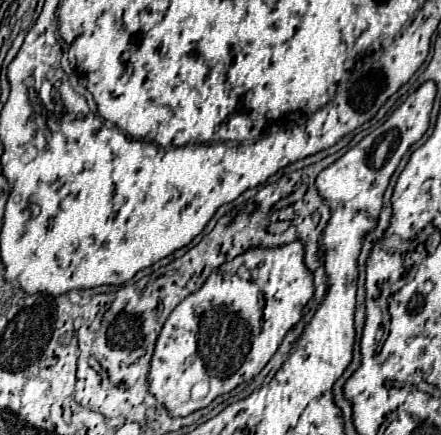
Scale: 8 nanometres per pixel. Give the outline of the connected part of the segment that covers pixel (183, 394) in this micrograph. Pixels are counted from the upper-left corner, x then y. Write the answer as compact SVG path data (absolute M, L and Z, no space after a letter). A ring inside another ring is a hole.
M296 239L282 247L252 247L232 261L216 267L204 285L190 293L166 319L148 373L148 391L156 401L170 411L172 417L186 417L206 405L218 395L230 393L236 385L250 381L262 371L270 357L278 351L284 335L304 317L304 307L314 297L312 275L304 263L304 243Z

